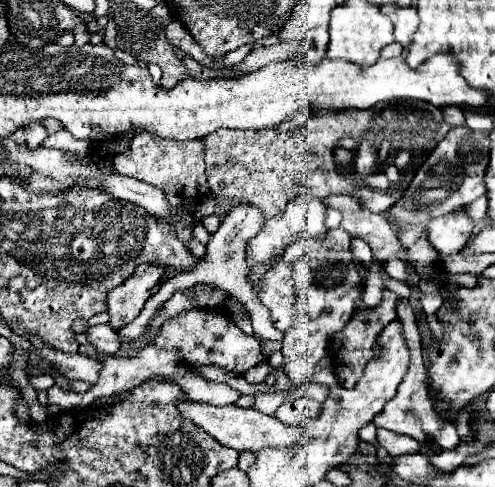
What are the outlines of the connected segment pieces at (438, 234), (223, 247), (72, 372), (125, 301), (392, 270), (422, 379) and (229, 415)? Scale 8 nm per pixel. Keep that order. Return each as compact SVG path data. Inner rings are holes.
M460 206L446 216L432 218L428 222L428 232L432 246L442 256L450 256L460 252L466 246L466 242L472 238L474 222L464 214L464 206Z
M240 204L236 206L234 210L228 212L228 216L222 220L218 232L210 238L210 242L206 244L206 256L204 256L204 262L194 266L192 270L188 272L182 272L182 274L176 274L174 278L166 280L160 290L158 290L158 296L166 302L168 298L172 298L172 294L180 292L180 290L186 290L198 282L204 282L204 284L212 284L216 288L222 288L226 290L228 294L236 296L238 300L242 300L246 304L246 310L250 312L250 322L254 326L254 332L262 338L262 340L282 340L284 334L280 330L276 330L272 326L272 320L270 320L270 310L266 306L262 306L256 298L254 298L254 292L250 288L250 284L246 284L246 260L244 260L244 246L250 238L254 238L258 234L258 230L262 228L264 224L264 214L260 212L260 208L256 208L254 204Z
M28 336L32 348L36 350L36 354L42 360L48 360L48 364L56 364L56 368L60 368L60 372L64 372L68 376L68 380L84 380L88 384L96 384L98 374L100 374L100 362L92 360L88 356L82 354L68 354L68 352L60 352L56 348L48 348L48 344L44 344L44 340L40 342L38 336Z
M140 264L140 268L136 268L126 284L118 286L108 294L108 310L112 316L110 326L114 330L120 330L140 314L152 288L160 284L162 276L164 268L154 264Z
M388 258L384 262L384 272L396 280L408 280L408 266L398 258Z
M402 298L397 304L398 318L403 324L403 336L408 348L412 348L412 368L408 368L408 376L404 376L404 384L400 384L398 394L386 404L384 412L380 412L380 416L376 416L374 426L376 428L388 428L394 430L398 434L406 434L412 436L414 440L422 442L426 436L432 438L434 442L438 442L444 450L456 450L460 440L456 436L456 426L448 424L444 420L438 420L432 410L432 402L428 396L428 378L426 378L426 360L422 356L422 336L416 324L416 315L409 302L409 299Z
M182 398L176 402L176 408L180 410L180 414L188 420L192 420L194 424L198 424L200 428L204 428L212 438L216 438L220 444L234 448L238 452L258 452L264 446L274 446L274 448L286 448L292 446L298 440L298 426L286 426L280 420L276 420L274 416L266 416L254 408L240 408L236 404L230 406L212 406L212 404L202 404L202 402L194 402L188 398Z

